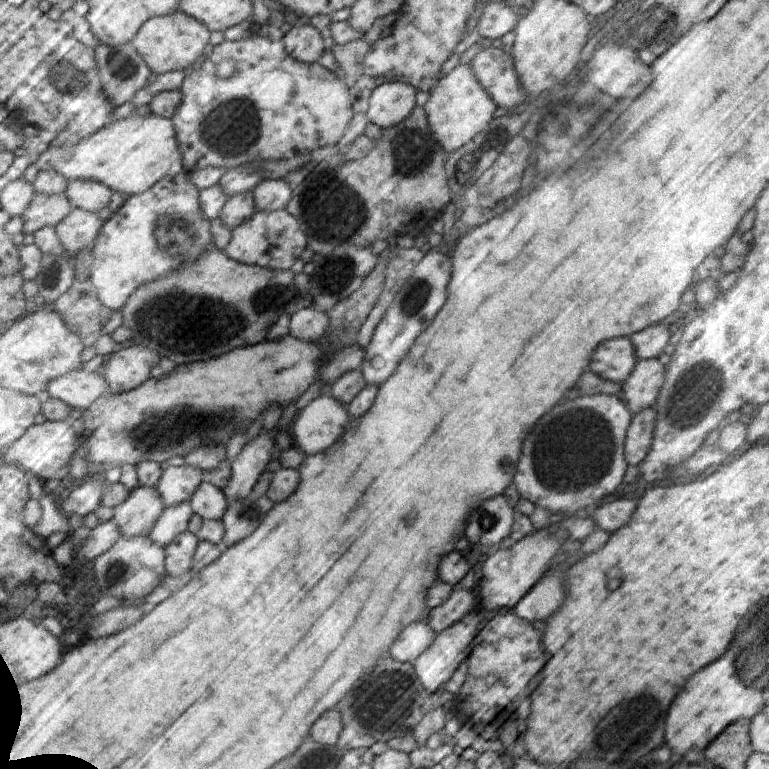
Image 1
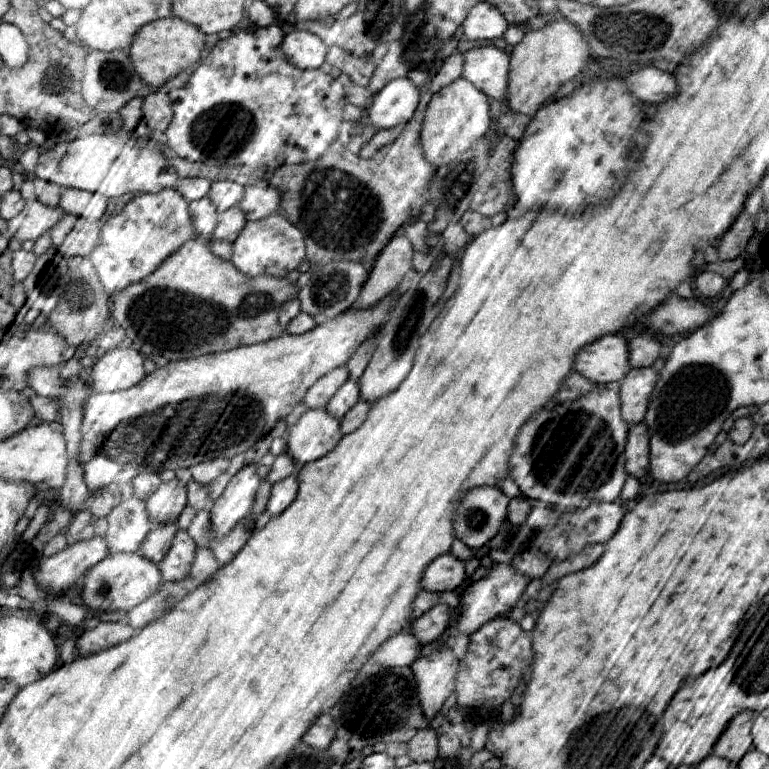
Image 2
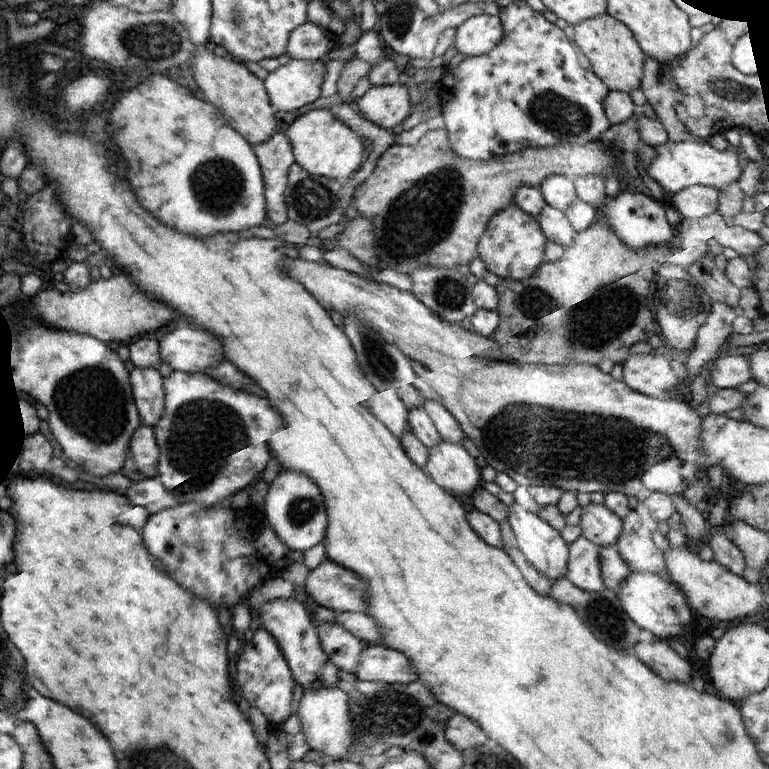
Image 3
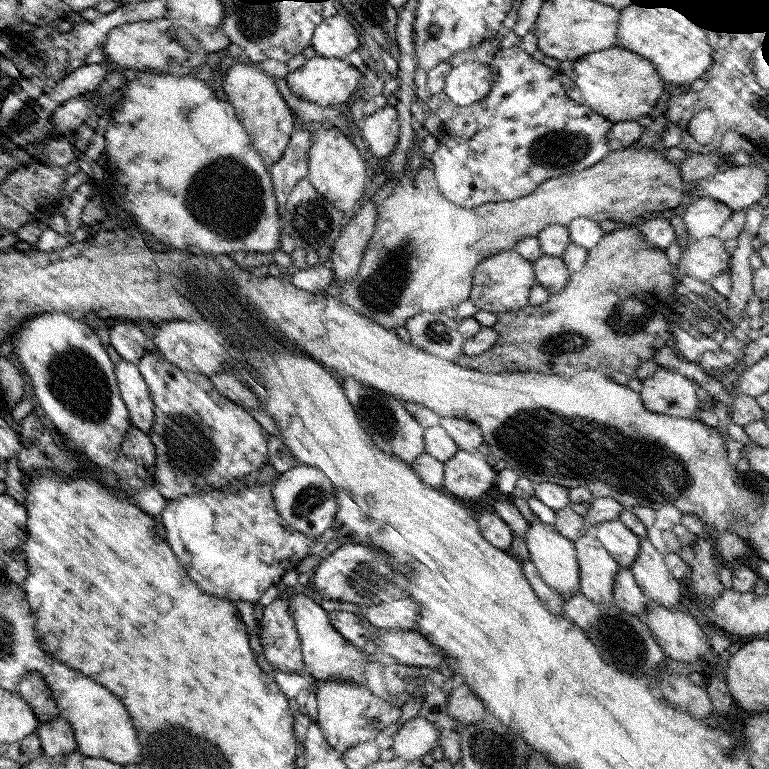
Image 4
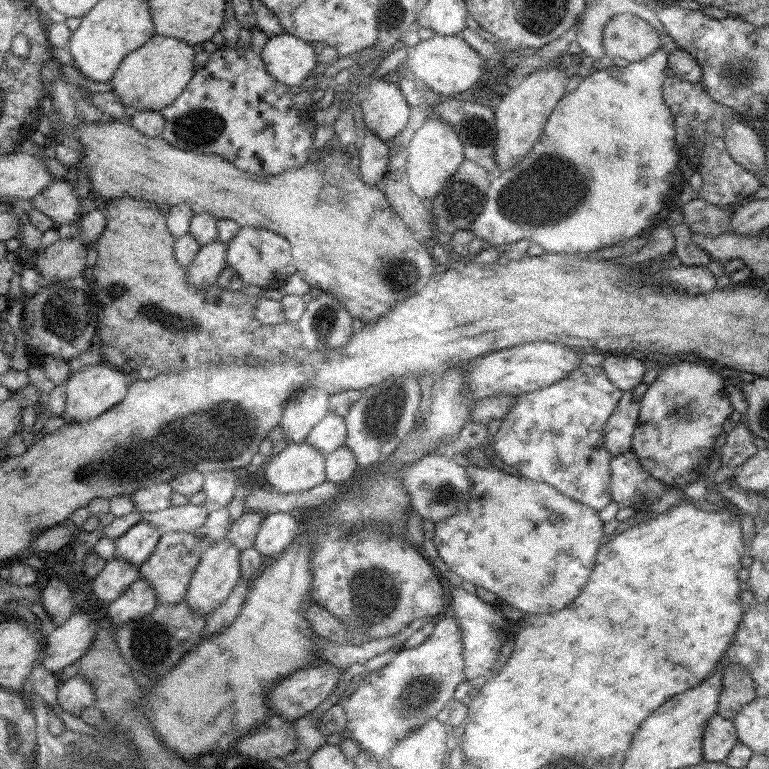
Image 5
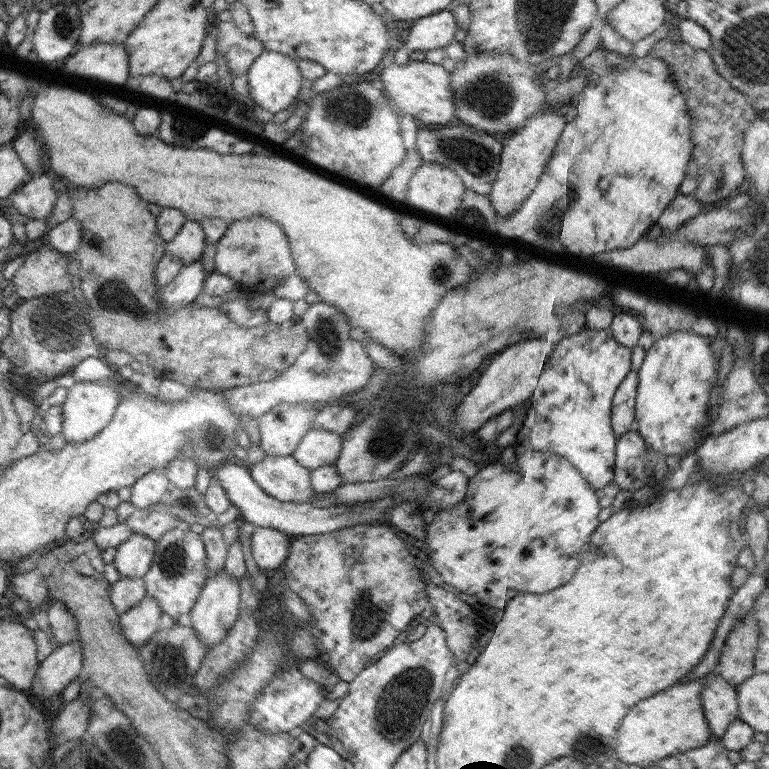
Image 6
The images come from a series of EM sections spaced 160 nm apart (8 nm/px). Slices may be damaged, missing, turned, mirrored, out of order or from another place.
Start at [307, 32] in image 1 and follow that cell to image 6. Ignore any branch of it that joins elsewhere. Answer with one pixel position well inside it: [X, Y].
[275, 80]

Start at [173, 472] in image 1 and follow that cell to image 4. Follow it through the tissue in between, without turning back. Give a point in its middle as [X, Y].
[620, 544]

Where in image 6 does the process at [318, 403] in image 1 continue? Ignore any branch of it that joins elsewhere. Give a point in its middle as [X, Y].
[283, 479]

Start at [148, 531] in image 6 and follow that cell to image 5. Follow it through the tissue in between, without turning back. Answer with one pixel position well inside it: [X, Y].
[189, 518]

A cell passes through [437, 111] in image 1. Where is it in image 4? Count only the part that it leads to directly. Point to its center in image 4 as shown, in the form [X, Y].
[336, 168]

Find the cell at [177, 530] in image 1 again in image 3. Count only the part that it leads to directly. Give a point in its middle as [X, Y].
[613, 572]

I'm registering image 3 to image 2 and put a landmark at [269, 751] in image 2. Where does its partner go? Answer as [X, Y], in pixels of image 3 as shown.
[503, 747]

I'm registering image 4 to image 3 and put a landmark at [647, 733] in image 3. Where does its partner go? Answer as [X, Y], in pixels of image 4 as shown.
[658, 744]

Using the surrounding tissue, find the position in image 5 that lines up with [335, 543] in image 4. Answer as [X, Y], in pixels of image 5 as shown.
[427, 549]

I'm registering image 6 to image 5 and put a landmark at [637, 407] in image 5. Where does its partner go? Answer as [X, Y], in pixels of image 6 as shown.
[642, 367]

